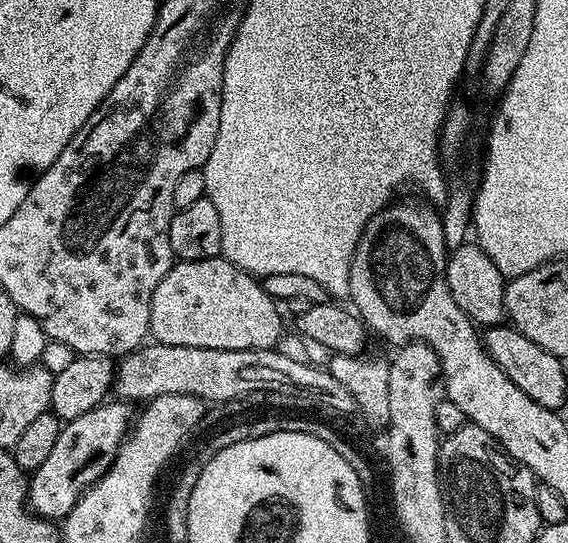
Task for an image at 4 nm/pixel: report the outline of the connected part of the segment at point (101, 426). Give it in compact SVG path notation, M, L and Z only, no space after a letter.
M106 402L62 427L59 442L55 442L47 462L32 473L29 482L28 505L38 516L54 522L64 521L85 492L113 465L121 443L129 435L129 408L125 402Z

